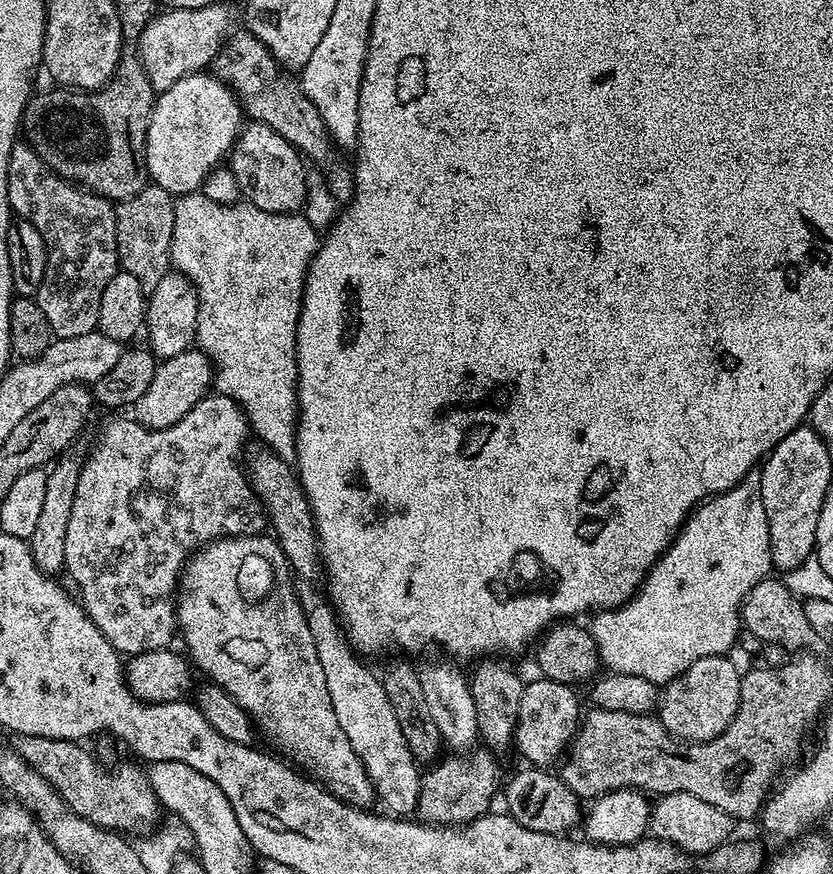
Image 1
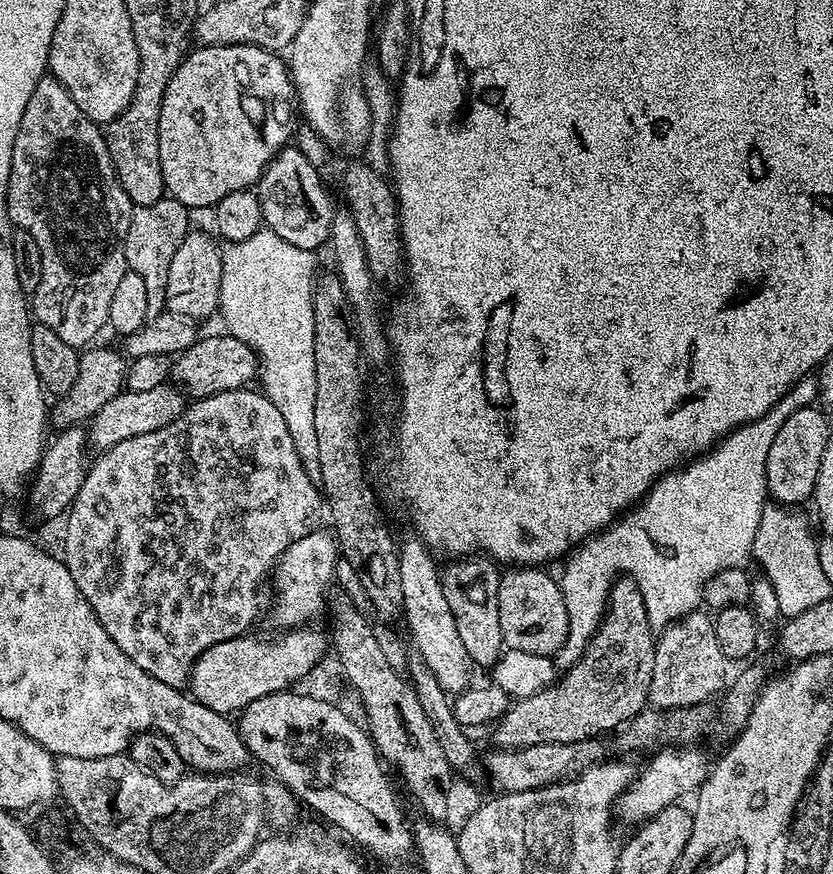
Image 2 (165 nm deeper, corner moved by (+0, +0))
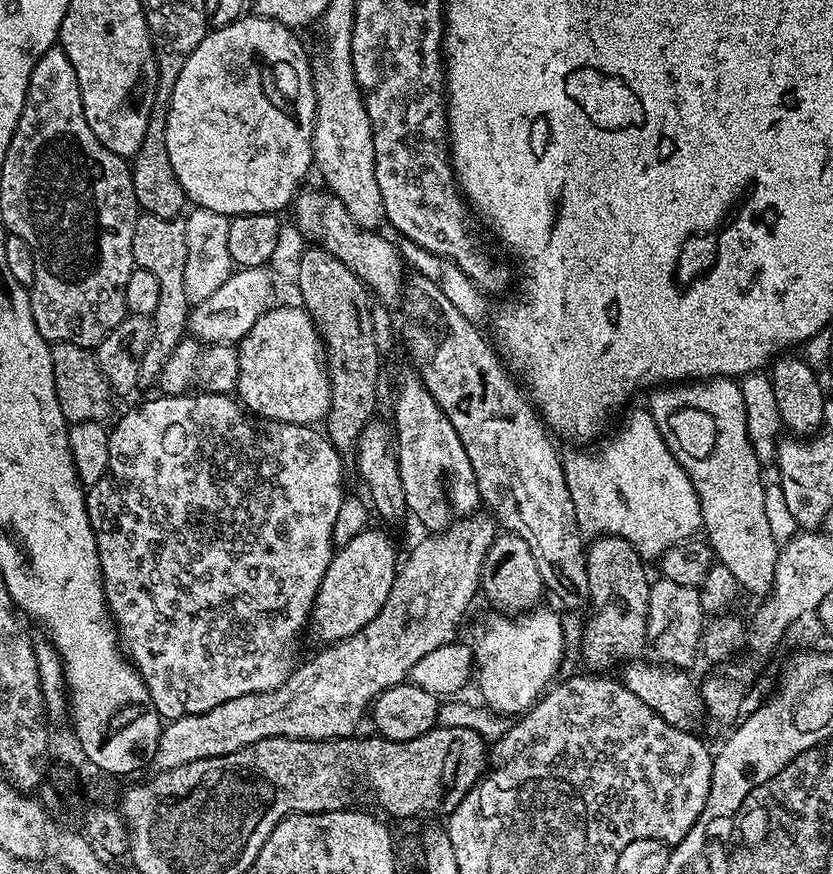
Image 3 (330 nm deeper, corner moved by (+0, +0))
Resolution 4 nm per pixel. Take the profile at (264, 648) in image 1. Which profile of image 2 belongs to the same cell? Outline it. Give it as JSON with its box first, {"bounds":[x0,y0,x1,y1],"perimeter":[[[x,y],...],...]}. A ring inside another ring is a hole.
{"bounds":[270,530,338,630],"perimeter":[[[317,530],[306,534],[306,538],[298,538],[294,546],[290,546],[281,554],[274,569],[274,599],[270,605],[270,617],[276,630],[291,630],[307,625],[320,612],[320,607],[325,607],[324,591],[328,588],[328,583],[332,580],[332,575],[336,572],[336,560],[338,564],[338,545],[336,537],[331,531]]]}

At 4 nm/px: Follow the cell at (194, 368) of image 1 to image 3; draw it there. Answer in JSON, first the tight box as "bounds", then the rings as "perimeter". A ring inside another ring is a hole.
{"bounds":[236,307,330,426],"perimeter":[[[269,307],[241,338],[236,348],[240,367],[236,392],[249,413],[265,420],[316,426],[327,417],[330,406],[324,345],[310,314],[295,307]]]}

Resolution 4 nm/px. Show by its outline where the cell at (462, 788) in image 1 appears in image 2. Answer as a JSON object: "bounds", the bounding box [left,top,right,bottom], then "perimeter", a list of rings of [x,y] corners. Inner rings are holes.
{"bounds":[491,575,656,749],"perimeter":[[[621,575],[612,585],[608,595],[608,608],[582,658],[578,658],[578,662],[574,662],[574,666],[567,669],[555,684],[538,694],[516,700],[491,729],[492,740],[496,743],[493,745],[502,749],[529,748],[539,744],[577,744],[583,740],[603,737],[603,732],[612,732],[615,728],[623,729],[629,720],[649,707],[648,695],[650,678],[654,678],[655,649],[656,636],[648,621],[648,607],[642,590],[638,590],[630,576]]]}

